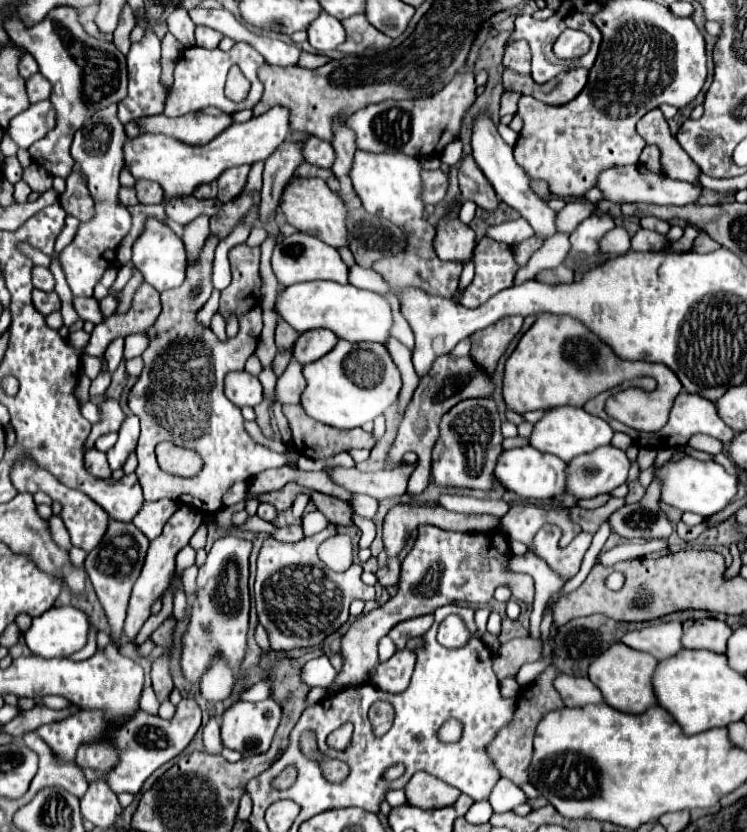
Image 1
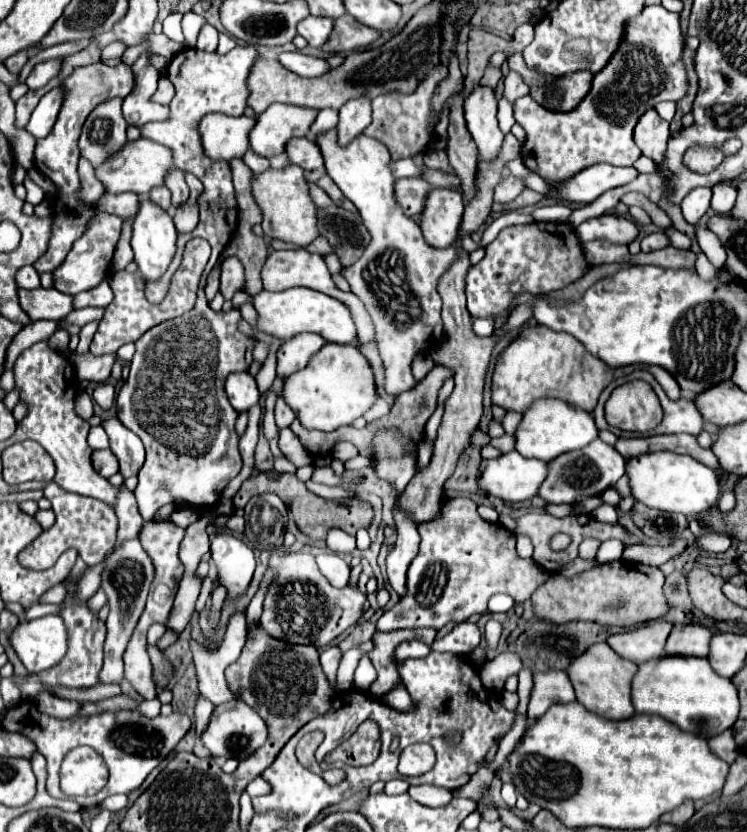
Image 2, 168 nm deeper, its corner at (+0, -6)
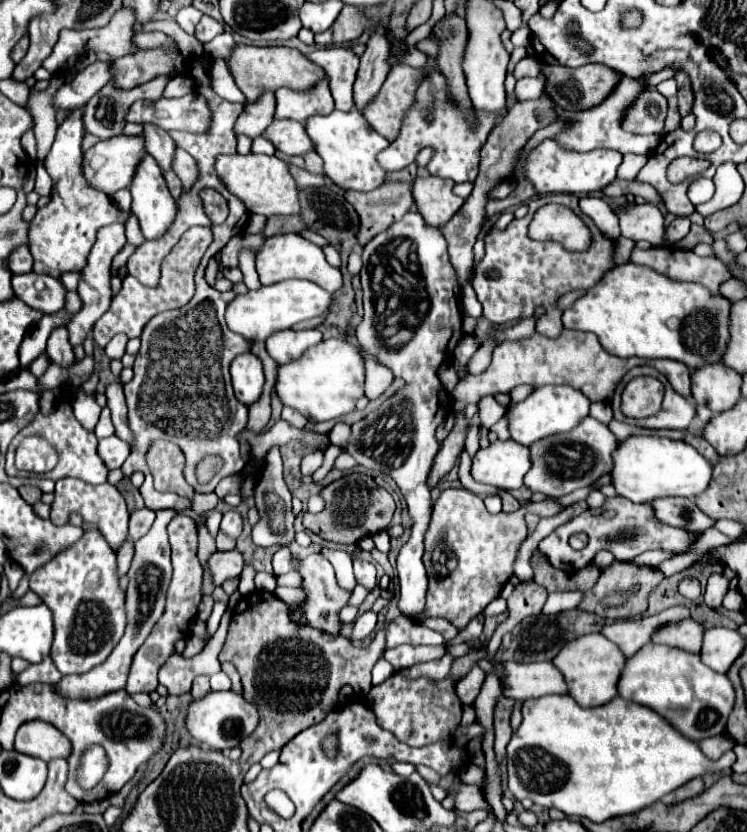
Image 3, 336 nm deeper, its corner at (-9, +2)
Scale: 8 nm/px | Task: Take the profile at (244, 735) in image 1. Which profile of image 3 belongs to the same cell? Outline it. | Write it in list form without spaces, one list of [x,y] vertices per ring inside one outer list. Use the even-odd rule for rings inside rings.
[[[212,691],[206,697],[192,701],[188,709],[188,717],[186,717],[190,735],[198,739],[200,743],[206,743],[208,747],[218,751],[238,747],[242,739],[254,733],[254,729],[258,727],[258,721],[260,721],[258,709],[236,691]]]

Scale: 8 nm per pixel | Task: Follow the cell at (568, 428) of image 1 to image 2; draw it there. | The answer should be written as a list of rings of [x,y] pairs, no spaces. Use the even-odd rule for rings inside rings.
[[[537,399],[527,411],[523,411],[521,423],[515,431],[515,451],[525,457],[535,457],[541,461],[551,461],[561,453],[583,449],[593,439],[597,439],[597,427],[591,413],[563,403],[561,399]]]

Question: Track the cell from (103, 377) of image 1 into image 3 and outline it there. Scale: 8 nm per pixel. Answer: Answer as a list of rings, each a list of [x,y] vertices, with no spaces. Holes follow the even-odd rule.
[[[116,335],[104,349],[104,353],[108,355],[108,359],[122,359],[124,351],[126,351],[126,341],[128,337],[126,335]]]

